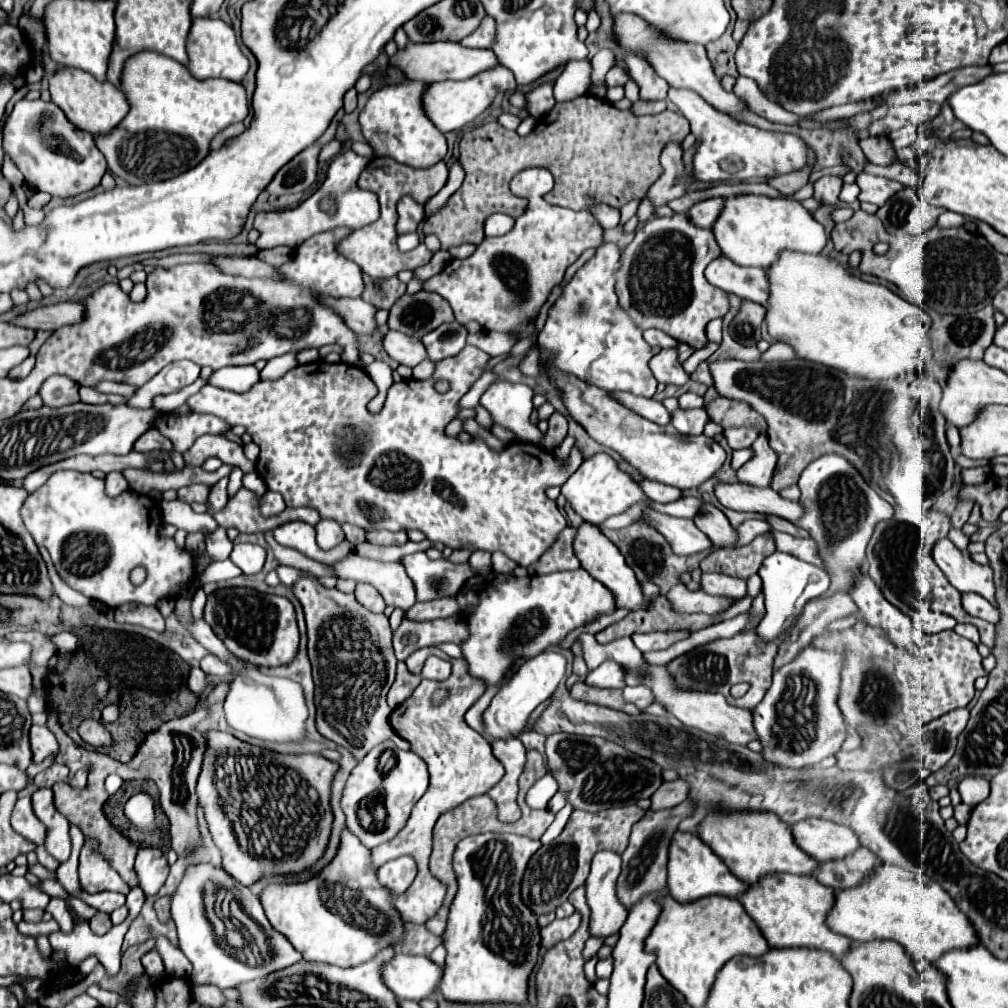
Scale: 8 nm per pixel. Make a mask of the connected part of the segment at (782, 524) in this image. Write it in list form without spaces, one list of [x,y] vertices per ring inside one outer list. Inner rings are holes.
[[[765,516],[765,520],[769,522],[771,530],[775,530],[775,532],[785,532],[785,534],[791,534],[791,536],[801,536],[801,538],[809,536],[805,530],[797,528],[795,524],[791,524],[791,522],[787,522],[787,520],[779,518],[779,516]]]

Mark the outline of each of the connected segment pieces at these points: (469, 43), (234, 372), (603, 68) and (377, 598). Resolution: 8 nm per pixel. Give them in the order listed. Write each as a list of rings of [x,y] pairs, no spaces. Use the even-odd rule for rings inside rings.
[[[485,16],[483,22],[477,26],[477,30],[471,32],[467,38],[463,38],[461,44],[467,48],[491,48],[495,42],[495,32],[497,32],[495,20],[491,16]]]
[[[229,366],[223,370],[215,370],[207,378],[207,384],[221,388],[221,390],[231,390],[231,392],[247,392],[257,380],[259,380],[257,368],[253,368],[253,366]]]
[[[603,48],[603,50],[599,50],[599,52],[591,58],[591,64],[593,64],[591,80],[593,80],[593,84],[599,84],[599,82],[603,82],[607,70],[615,66],[615,54],[613,54],[611,50]]]
[[[358,583],[354,593],[357,602],[363,604],[367,610],[371,610],[371,612],[383,612],[385,610],[383,596],[370,584]]]

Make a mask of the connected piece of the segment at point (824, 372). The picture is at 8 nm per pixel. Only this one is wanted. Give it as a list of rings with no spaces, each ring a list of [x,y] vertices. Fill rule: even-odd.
[[[795,358],[789,362],[741,362],[717,360],[711,364],[715,388],[721,396],[751,404],[767,420],[769,446],[777,454],[771,488],[777,492],[797,484],[799,474],[811,460],[823,454],[847,458],[875,488],[875,466],[879,466],[879,410],[883,396],[893,396],[889,382],[867,382],[839,374],[817,362]]]

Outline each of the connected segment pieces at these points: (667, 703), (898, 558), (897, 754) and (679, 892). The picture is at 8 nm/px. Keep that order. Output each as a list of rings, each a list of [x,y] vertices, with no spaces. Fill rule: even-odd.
[[[583,632],[579,638],[581,650],[583,650],[583,658],[587,662],[589,670],[595,670],[601,662],[605,660],[615,660],[619,662],[625,672],[627,672],[627,686],[637,686],[637,684],[645,684],[655,692],[657,702],[661,702],[669,714],[673,714],[677,720],[681,720],[685,726],[691,728],[699,728],[707,734],[715,734],[717,738],[725,738],[731,744],[749,744],[751,740],[757,740],[755,728],[753,728],[753,718],[751,718],[751,710],[749,708],[739,708],[739,706],[731,706],[727,704],[723,694],[711,694],[711,692],[689,692],[689,690],[677,690],[669,678],[669,672],[665,666],[649,666],[643,660],[643,654],[637,650],[637,646],[631,642],[631,638],[619,638],[613,640],[609,644],[597,644],[595,636]]]
[[[933,512],[937,514],[935,522],[933,522],[933,530],[929,530],[927,534],[927,526],[919,526],[919,524],[911,524],[911,522],[903,522],[903,520],[897,520],[897,518],[891,518],[891,520],[885,520],[885,522],[879,522],[873,536],[871,536],[871,542],[867,546],[867,562],[869,562],[869,574],[871,574],[871,580],[881,588],[883,596],[899,608],[899,600],[901,602],[917,602],[917,600],[925,600],[929,602],[931,610],[935,612],[943,612],[947,616],[953,616],[957,622],[967,622],[967,624],[973,624],[977,630],[979,630],[979,636],[981,636],[981,642],[987,646],[987,648],[993,648],[995,646],[995,626],[985,622],[985,620],[977,620],[973,616],[969,616],[963,606],[961,606],[961,594],[959,590],[955,590],[945,574],[939,570],[939,566],[933,562],[931,558],[931,548],[933,544],[943,538],[947,534],[945,528],[949,528],[949,520],[945,522],[945,516],[939,512]]]
[[[859,622],[855,628],[823,634],[811,642],[845,654],[839,708],[847,724],[863,732],[863,744],[853,752],[837,752],[837,766],[841,770],[877,772],[905,760],[905,740],[899,742],[901,728],[913,732],[955,708],[965,708],[975,696],[975,680],[987,676],[977,646],[953,630],[933,636],[913,630],[913,638],[919,646],[919,654],[909,654],[893,646],[883,630]],[[857,686],[861,686],[861,698],[855,702]]]
[[[679,832],[671,840],[671,854],[669,854],[667,870],[669,870],[667,890],[677,902],[691,902],[691,900],[699,900],[711,894],[737,898],[747,888],[747,884],[739,882],[723,864],[723,860],[711,848],[707,848],[707,844],[701,838],[697,838],[691,832]]]

